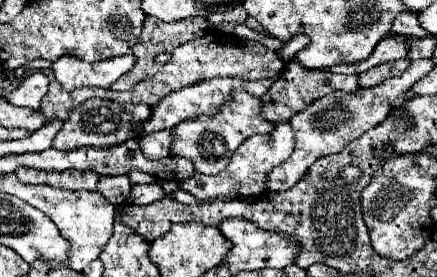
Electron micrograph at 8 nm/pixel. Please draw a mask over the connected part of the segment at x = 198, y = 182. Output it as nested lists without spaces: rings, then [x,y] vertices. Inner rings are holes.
[[[289,122],[275,124],[273,132],[269,134],[255,134],[247,138],[237,152],[233,152],[227,168],[221,174],[207,176],[207,174],[195,174],[193,178],[187,178],[181,182],[181,188],[191,192],[199,200],[209,200],[209,198],[257,198],[265,192],[265,182],[267,182],[267,172],[275,166],[279,166],[283,160],[287,160],[293,152],[293,130]]]

